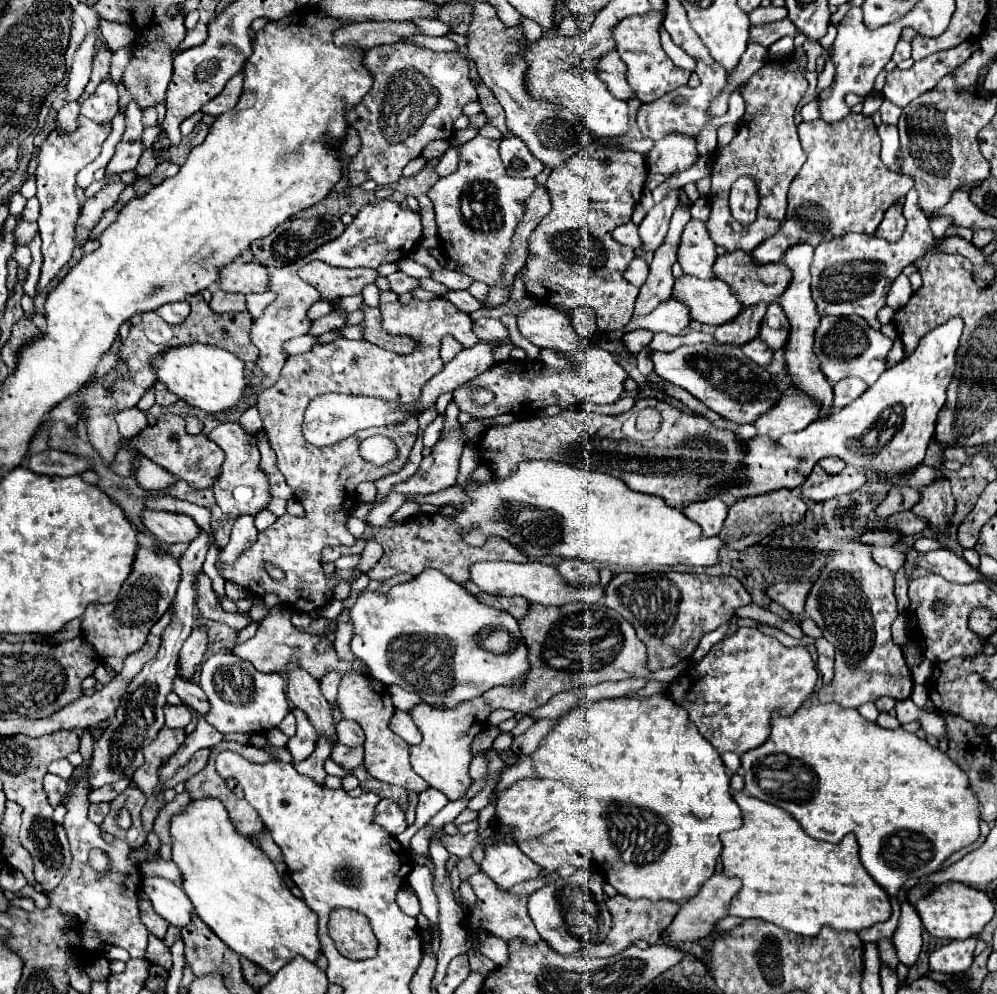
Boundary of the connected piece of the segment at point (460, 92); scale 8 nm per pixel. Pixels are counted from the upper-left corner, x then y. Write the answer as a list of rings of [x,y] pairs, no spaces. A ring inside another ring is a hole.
[[[410,44],[374,46],[364,54],[364,68],[374,76],[374,84],[364,100],[346,110],[346,120],[358,130],[362,146],[348,164],[350,186],[366,180],[392,184],[402,176],[404,166],[422,156],[426,144],[454,136],[454,122],[462,108],[476,98],[468,78],[468,60],[460,52],[432,52]]]

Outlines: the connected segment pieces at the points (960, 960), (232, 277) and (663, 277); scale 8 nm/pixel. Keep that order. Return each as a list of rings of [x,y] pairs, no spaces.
[[[978,934],[966,940],[952,940],[950,944],[940,946],[930,954],[930,970],[954,974],[966,970],[974,960],[974,948],[978,942]]]
[[[234,260],[232,264],[220,268],[218,286],[224,292],[242,292],[242,294],[266,292],[266,278],[268,272],[262,264],[258,262],[244,264],[240,260]]]
[[[678,204],[674,210],[674,216],[672,216],[672,222],[670,222],[666,242],[654,252],[648,280],[644,282],[644,286],[640,288],[640,294],[636,298],[634,316],[648,316],[658,304],[670,300],[672,284],[674,284],[674,276],[670,272],[670,266],[676,262],[674,250],[678,248],[678,238],[690,218],[692,218],[690,204]]]

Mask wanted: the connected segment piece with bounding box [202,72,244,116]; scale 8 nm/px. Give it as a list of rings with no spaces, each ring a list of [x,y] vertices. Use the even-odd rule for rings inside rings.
[[[238,72],[236,76],[232,76],[228,80],[226,88],[214,100],[210,100],[206,106],[202,106],[202,112],[212,114],[212,116],[220,116],[226,110],[232,110],[238,104],[238,98],[242,94],[242,84],[244,84],[244,72]]]

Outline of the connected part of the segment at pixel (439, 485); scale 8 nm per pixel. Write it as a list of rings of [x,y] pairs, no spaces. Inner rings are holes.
[[[462,426],[444,434],[436,446],[432,448],[430,456],[422,460],[420,470],[408,478],[406,482],[394,486],[394,492],[416,492],[416,494],[430,494],[444,488],[454,486],[458,476],[458,464],[464,450],[464,432]]]

